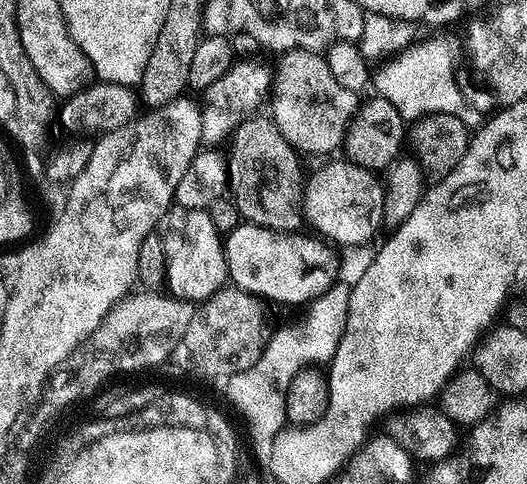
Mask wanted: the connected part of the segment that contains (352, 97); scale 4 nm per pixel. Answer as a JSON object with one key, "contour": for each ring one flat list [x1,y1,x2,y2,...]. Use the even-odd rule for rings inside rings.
{"contour":[[285,51,278,56,279,64,273,67,273,78,269,92,271,103,270,118,274,119,281,137,289,141,296,151,307,155,327,155,330,151,339,151,343,146,343,138,347,135,347,126,359,109,360,96,356,92,342,87,329,73,326,58,317,51]]}

